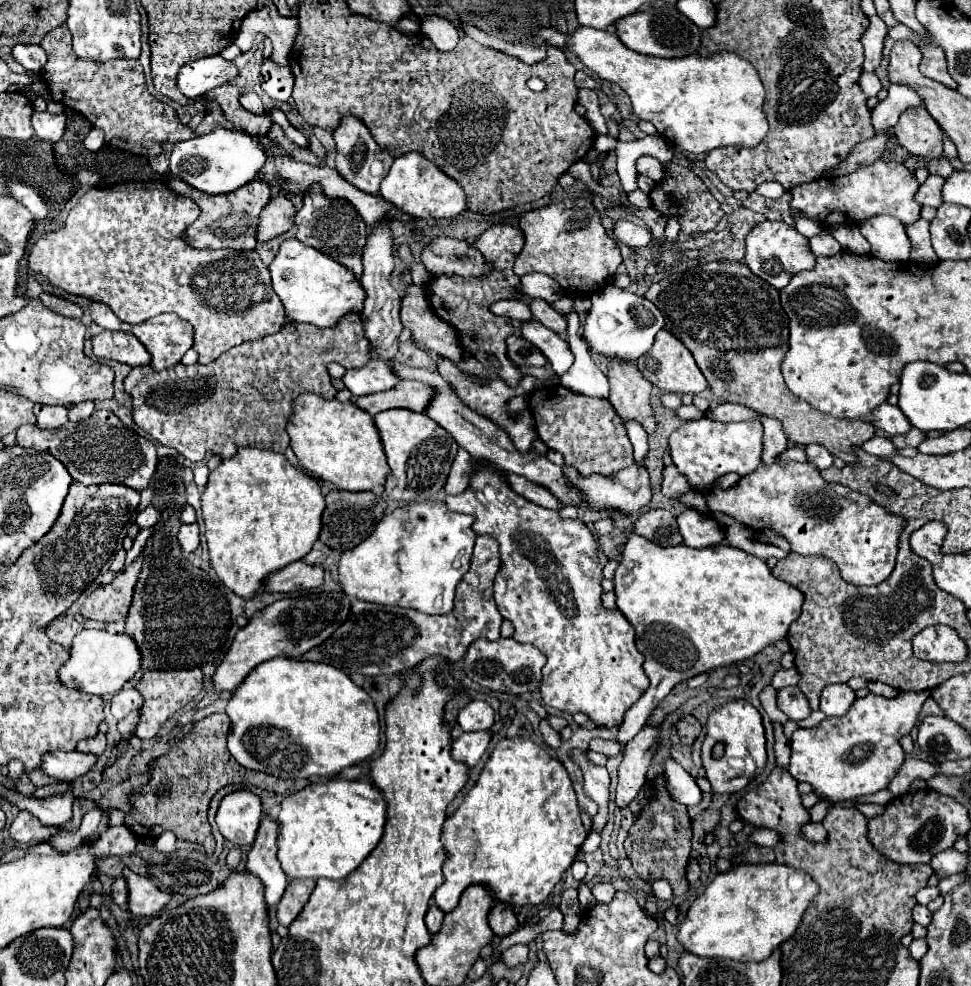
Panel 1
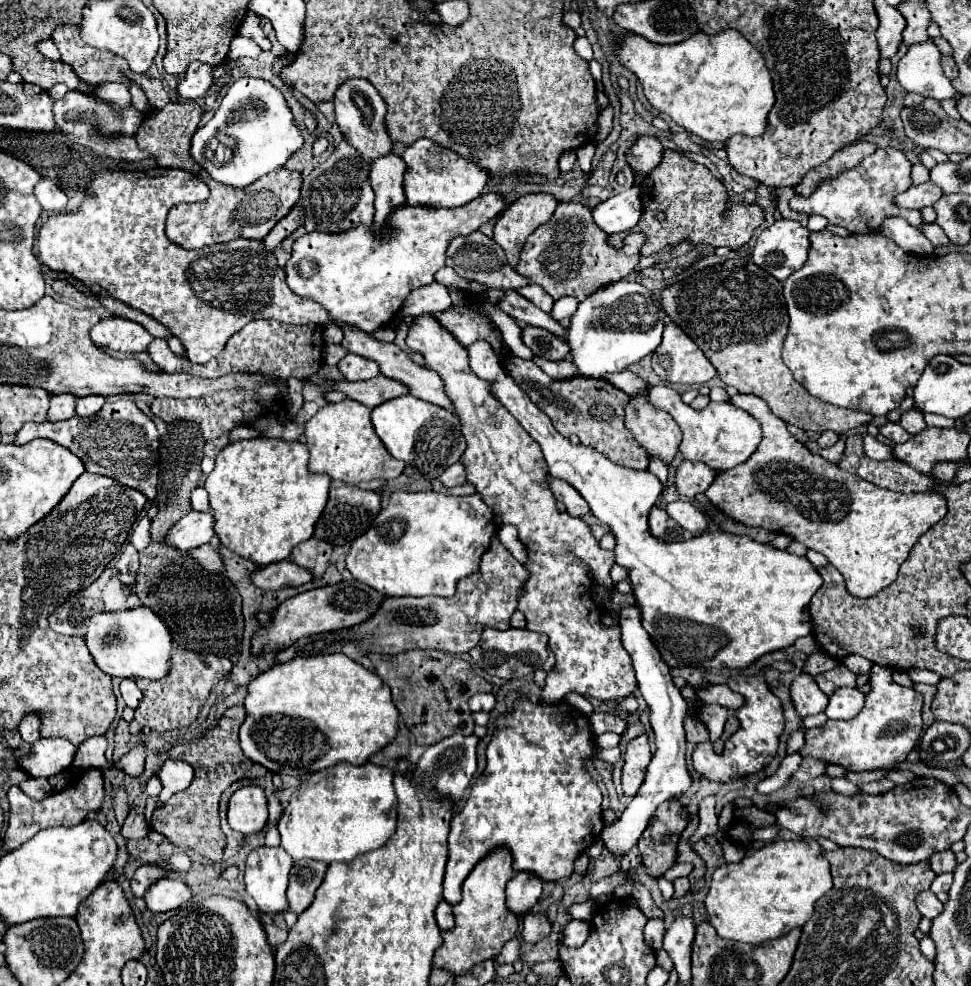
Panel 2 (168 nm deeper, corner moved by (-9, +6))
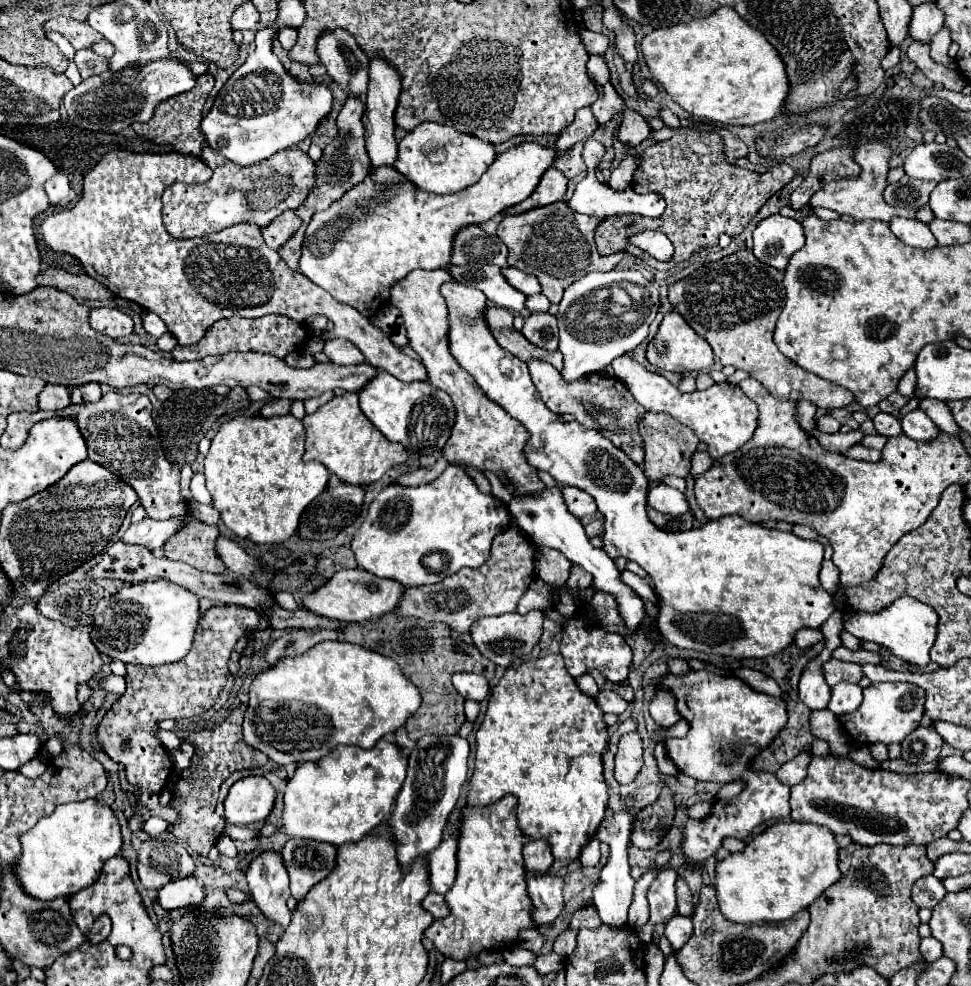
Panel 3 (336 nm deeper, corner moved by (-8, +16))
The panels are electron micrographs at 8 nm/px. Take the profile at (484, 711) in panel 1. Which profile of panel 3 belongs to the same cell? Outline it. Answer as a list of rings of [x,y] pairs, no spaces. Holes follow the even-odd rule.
[[[459,672],[453,676],[453,686],[463,698],[471,698],[481,702],[489,694],[489,682],[485,676],[473,672]]]

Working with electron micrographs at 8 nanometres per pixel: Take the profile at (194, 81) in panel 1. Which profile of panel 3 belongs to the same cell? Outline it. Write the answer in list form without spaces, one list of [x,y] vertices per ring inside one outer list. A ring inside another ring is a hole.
[[[163,58],[147,62],[139,68],[129,66],[123,68],[121,72],[107,70],[97,76],[91,76],[65,94],[63,106],[69,114],[69,120],[79,128],[99,130],[99,132],[121,132],[133,122],[151,120],[153,110],[159,102],[191,90],[195,86],[195,80],[197,80],[195,74],[187,66],[177,64],[171,58]]]

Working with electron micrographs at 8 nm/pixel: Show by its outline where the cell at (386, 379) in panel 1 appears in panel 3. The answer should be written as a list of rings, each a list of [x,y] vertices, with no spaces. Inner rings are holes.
[[[331,338],[331,340],[323,340],[323,344],[325,344],[323,352],[335,364],[361,364],[361,362],[365,362],[365,356],[349,340]]]

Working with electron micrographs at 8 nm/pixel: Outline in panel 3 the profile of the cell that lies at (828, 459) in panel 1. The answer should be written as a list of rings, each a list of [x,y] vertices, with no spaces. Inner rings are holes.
[[[825,414],[825,416],[821,416],[819,420],[817,420],[817,428],[821,430],[821,432],[827,432],[827,434],[833,434],[833,432],[839,432],[839,428],[841,428],[841,424],[833,418],[833,416],[829,416],[829,414]]]

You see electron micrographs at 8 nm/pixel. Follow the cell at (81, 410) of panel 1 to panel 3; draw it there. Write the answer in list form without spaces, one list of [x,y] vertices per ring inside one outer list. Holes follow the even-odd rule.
[[[95,382],[89,384],[81,384],[75,386],[71,390],[71,404],[89,404],[89,402],[97,402],[101,398],[101,386]]]

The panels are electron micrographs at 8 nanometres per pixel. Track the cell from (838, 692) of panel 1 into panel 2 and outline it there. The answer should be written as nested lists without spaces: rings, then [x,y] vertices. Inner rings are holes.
[[[840,688],[830,696],[826,716],[834,720],[850,720],[864,706],[864,694],[858,688]]]

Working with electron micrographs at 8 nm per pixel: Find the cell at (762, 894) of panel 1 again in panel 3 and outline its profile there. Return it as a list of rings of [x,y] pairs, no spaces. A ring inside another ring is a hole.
[[[777,822],[773,826],[769,826],[767,830],[763,830],[761,834],[753,836],[751,842],[747,842],[745,850],[739,854],[729,854],[725,860],[721,860],[717,864],[717,880],[715,880],[715,888],[717,888],[717,898],[719,898],[719,908],[723,912],[723,916],[731,922],[751,922],[751,924],[759,924],[759,922],[781,922],[781,920],[789,920],[793,914],[797,914],[799,910],[805,910],[817,896],[821,896],[831,884],[835,884],[839,880],[841,872],[839,872],[839,844],[835,842],[835,834],[819,824],[803,824],[803,822]]]

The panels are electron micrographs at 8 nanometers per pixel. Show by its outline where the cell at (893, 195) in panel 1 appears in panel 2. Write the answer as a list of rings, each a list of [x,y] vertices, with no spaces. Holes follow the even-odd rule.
[[[878,148],[874,154],[864,158],[858,166],[852,170],[846,170],[844,174],[824,180],[810,196],[794,194],[790,200],[790,210],[794,212],[804,212],[808,216],[820,214],[828,218],[830,224],[844,226],[850,232],[868,232],[868,230],[878,230],[882,220],[888,216],[902,216],[906,218],[914,228],[922,224],[922,214],[920,210],[906,210],[896,206],[896,194],[902,194],[912,186],[912,162],[894,148]]]

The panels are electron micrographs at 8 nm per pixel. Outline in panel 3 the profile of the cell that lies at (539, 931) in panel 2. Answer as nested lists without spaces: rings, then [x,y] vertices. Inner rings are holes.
[[[537,874],[527,878],[527,892],[533,900],[533,918],[537,924],[557,920],[563,910],[563,878],[553,874]]]

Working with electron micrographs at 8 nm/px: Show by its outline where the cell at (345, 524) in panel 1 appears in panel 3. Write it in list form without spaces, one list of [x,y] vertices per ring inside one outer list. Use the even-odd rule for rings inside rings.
[[[335,474],[329,478],[327,488],[305,508],[305,512],[301,514],[299,520],[299,528],[297,534],[303,540],[329,540],[333,536],[337,536],[343,528],[351,526],[357,516],[361,514],[363,508],[363,496],[365,492],[359,486],[351,486],[351,484],[343,484]]]

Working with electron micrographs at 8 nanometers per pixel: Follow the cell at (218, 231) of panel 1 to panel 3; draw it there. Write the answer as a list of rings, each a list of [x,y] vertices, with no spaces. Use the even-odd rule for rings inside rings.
[[[203,148],[201,160],[211,166],[213,176],[203,184],[171,184],[163,192],[163,224],[175,238],[195,238],[203,234],[221,232],[239,222],[253,222],[257,226],[271,224],[285,210],[297,210],[305,196],[315,188],[315,162],[299,148],[287,148],[259,164],[239,166],[211,148]]]

